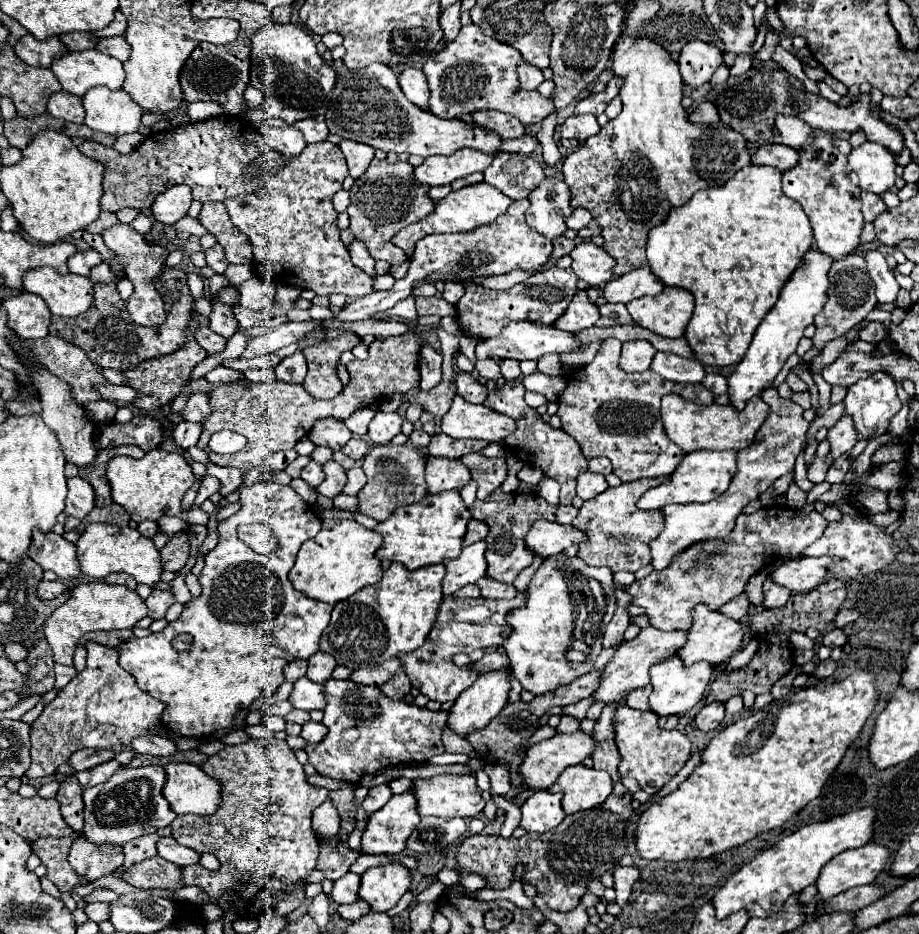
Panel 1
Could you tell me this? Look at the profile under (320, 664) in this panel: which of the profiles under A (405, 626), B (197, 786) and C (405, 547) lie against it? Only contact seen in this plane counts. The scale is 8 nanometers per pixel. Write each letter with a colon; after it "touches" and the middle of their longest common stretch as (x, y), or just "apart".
A: touches (330, 655)
B: apart
C: apart

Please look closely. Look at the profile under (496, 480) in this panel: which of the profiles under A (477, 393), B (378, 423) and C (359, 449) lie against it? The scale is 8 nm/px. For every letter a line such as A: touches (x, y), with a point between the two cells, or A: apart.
A: apart
B: apart
C: apart

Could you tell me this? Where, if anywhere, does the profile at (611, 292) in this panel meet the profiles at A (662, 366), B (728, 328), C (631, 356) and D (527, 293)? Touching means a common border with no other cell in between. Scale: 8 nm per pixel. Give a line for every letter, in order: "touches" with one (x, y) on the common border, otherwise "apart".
A: apart
B: touches (655, 273)
C: apart
D: apart

